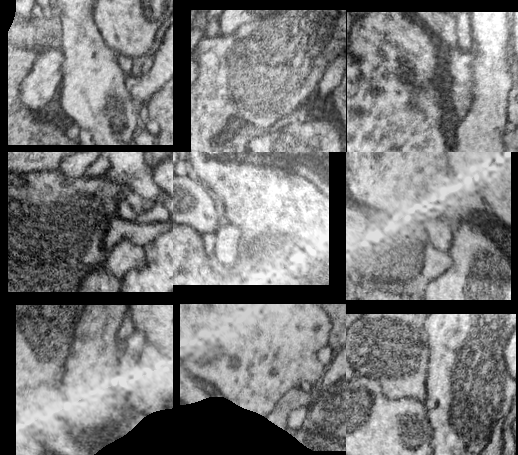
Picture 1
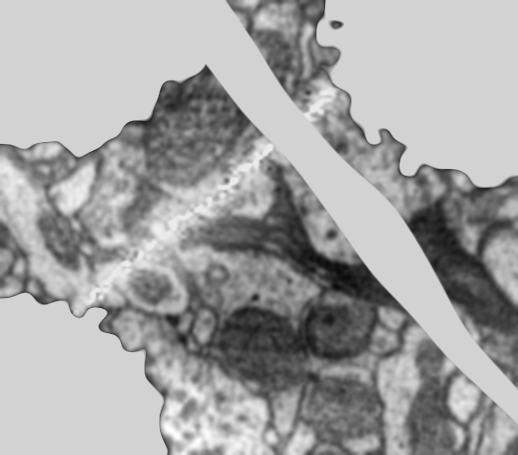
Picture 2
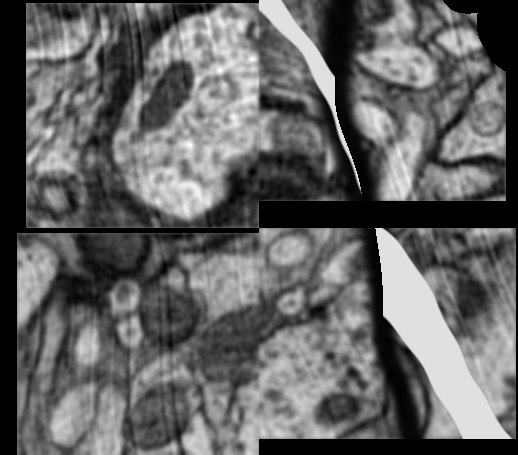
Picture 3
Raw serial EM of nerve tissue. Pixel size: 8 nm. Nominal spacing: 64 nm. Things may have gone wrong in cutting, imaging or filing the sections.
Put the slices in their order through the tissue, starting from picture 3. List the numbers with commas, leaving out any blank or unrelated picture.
3, 2, 1

